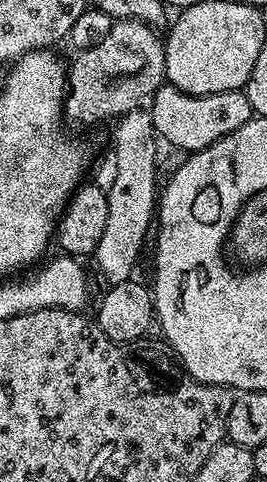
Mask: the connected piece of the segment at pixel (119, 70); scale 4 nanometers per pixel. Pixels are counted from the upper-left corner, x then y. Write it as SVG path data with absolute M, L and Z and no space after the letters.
M114 21L111 26L95 45L88 46L74 62L69 62L64 98L64 117L69 124L113 122L129 109L139 108L166 81L166 47L160 33L158 37L159 30L145 21Z

